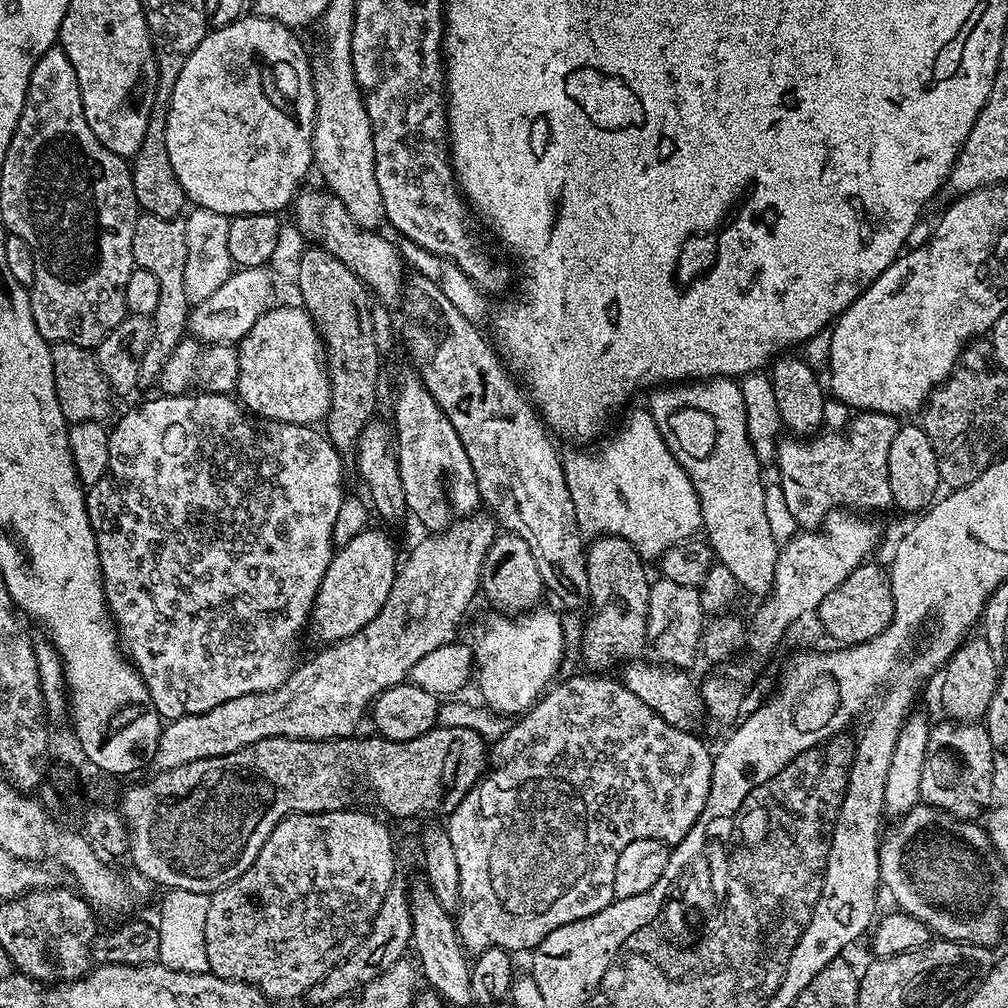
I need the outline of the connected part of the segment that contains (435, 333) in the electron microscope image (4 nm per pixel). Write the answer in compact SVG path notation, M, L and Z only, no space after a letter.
M409 275L404 281L403 304L404 344L412 359L409 360L411 367L415 368L426 390L430 390L430 398L442 406L442 414L450 418L450 426L454 426L458 433L462 447L466 449L466 458L470 458L470 466L474 466L474 478L478 482L483 507L503 531L518 534L518 538L530 546L530 554L534 554L534 562L538 562L538 574L542 574L549 597L557 596L568 610L576 610L572 608L580 608L583 604L585 607L589 603L584 561L586 540L574 514L574 498L570 498L570 490L566 486L561 453L556 453L553 437L537 409L521 387L508 377L510 374L505 363L493 345L484 341L481 329L462 318L453 303L430 279Z

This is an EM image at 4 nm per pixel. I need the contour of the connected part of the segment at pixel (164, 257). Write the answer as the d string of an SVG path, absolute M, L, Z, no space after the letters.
M147 214L137 215L134 226L134 242L132 243L132 262L135 267L142 270L150 270L158 282L158 307L150 317L152 321L152 337L150 346L146 346L146 354L142 354L142 366L140 367L140 384L155 385L162 374L162 366L166 366L170 354L174 354L174 346L186 338L190 305L186 298L186 226L184 220L177 218L158 218Z

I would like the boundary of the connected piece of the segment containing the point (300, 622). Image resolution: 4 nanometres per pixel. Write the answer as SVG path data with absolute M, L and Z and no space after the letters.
M201 391L199 393L200 396L192 395L157 395L157 400L148 400L145 404L140 404L137 408L130 409L116 425L111 425L108 433L110 462L106 466L106 474L102 474L100 481L97 484L91 485L86 492L88 521L94 530L94 538L96 539L96 546L98 548L100 577L104 580L104 597L108 603L108 615L118 633L119 643L122 645L127 659L132 667L139 672L141 678L144 679L144 685L148 688L150 698L154 702L158 714L165 721L177 720L190 714L202 714L206 710L214 710L214 706L222 706L222 702L230 702L230 698L242 698L246 694L269 692L278 686L282 686L282 682L286 682L286 678L294 667L294 661L292 661L289 651L292 648L292 643L296 640L296 635L303 628L306 628L306 625L309 623L312 615L312 603L318 594L318 586L322 586L322 578L326 574L326 566L330 566L330 562L332 561L334 551L332 542L334 521L338 518L338 506L342 506L342 502L346 497L346 490L344 490L344 464L340 461L343 460L342 454L334 447L331 440L328 439L323 431L306 424L287 424L286 422L278 422L277 420L265 420L255 414L249 414L239 399L233 398L228 394Z

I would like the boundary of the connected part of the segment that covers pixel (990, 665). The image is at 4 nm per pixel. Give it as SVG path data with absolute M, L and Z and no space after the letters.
M969 635L960 643L958 650L954 650L948 663L944 665L939 680L940 704L949 721L980 722L987 717L990 702L1000 681L1000 666L983 635Z

